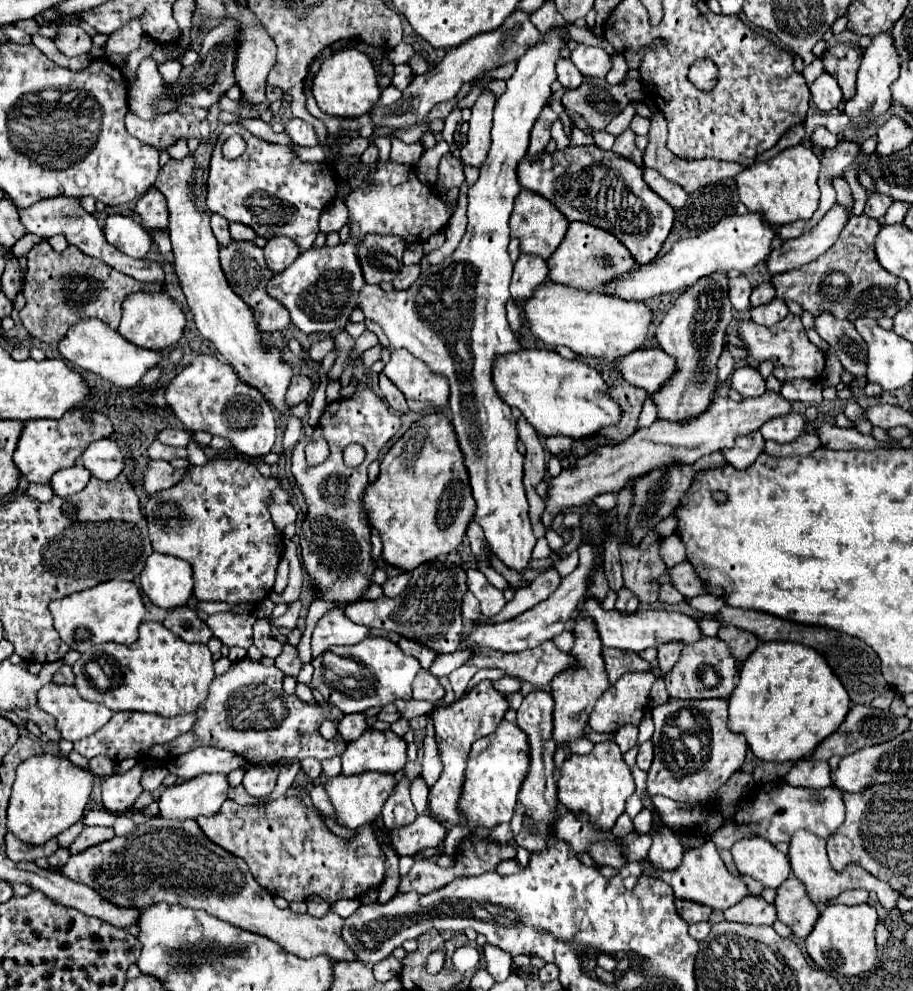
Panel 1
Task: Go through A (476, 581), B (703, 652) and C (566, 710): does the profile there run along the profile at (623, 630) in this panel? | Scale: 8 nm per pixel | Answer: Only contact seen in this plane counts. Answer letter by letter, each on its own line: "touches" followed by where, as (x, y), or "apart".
A: apart
B: touches (694, 641)
C: touches (594, 626)

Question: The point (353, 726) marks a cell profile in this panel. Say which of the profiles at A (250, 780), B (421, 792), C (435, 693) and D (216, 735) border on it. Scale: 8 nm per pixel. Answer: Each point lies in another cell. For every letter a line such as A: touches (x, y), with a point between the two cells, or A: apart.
A: apart
B: apart
C: apart
D: touches (342, 738)

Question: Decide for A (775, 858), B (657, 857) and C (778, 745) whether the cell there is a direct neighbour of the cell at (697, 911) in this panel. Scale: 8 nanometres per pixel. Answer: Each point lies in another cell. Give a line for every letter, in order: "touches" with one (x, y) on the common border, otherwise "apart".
A: apart
B: apart
C: apart

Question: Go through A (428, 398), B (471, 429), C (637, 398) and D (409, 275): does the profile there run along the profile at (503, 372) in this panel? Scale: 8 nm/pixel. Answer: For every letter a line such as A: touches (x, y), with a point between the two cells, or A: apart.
A: apart
B: touches (491, 376)
C: touches (618, 410)
D: apart

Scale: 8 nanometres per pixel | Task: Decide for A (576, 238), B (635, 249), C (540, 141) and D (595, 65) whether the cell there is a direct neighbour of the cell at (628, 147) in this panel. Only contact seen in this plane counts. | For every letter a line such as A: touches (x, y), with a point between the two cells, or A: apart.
A: apart
B: touches (626, 157)
C: apart
D: apart

